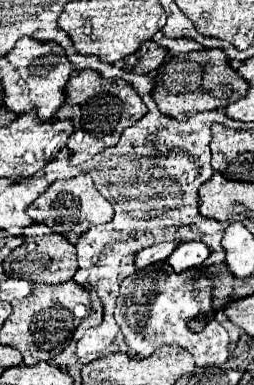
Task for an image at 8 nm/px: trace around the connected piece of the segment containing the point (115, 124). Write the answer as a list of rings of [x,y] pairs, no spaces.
[[[94,69],[78,71],[66,85],[66,103],[58,109],[58,119],[72,119],[74,121],[74,133],[68,139],[68,149],[72,151],[72,163],[84,163],[92,159],[96,153],[102,153],[108,147],[114,147],[122,135],[122,131],[130,125],[134,125],[138,119],[146,115],[146,105],[142,103],[142,97],[130,83],[114,77],[106,79]]]

